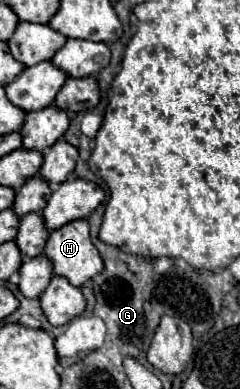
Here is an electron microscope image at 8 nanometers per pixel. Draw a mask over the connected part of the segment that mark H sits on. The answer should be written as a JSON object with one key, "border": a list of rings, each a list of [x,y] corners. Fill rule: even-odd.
{"border":[[[74,220],[50,232],[44,256],[52,262],[54,276],[66,278],[76,288],[104,268],[104,262],[90,240],[86,220]]]}

